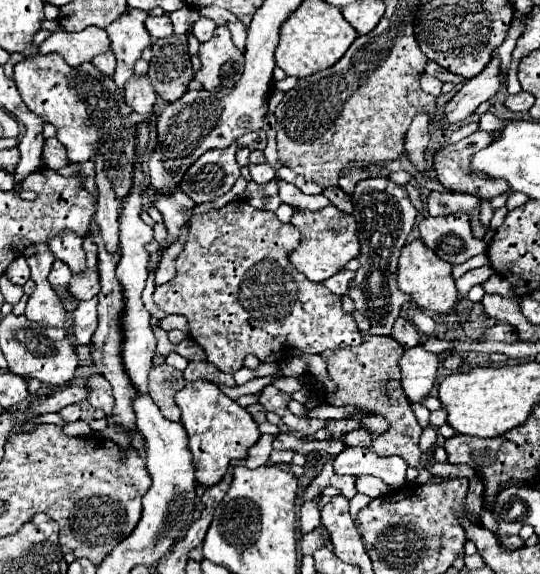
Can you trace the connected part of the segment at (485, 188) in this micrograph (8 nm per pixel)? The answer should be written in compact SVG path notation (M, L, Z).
M476 131L470 137L464 137L462 141L454 143L454 145L442 147L434 155L434 171L436 171L436 177L438 177L438 181L448 191L454 191L454 193L470 193L470 195L476 195L480 199L492 199L492 197L498 197L498 195L502 195L502 193L508 191L506 181L496 181L492 177L486 177L486 175L480 175L480 173L472 173L472 169L470 169L470 157L472 157L472 153L478 151L478 149L484 149L490 143L490 137L494 137L494 133L490 133L490 131Z

